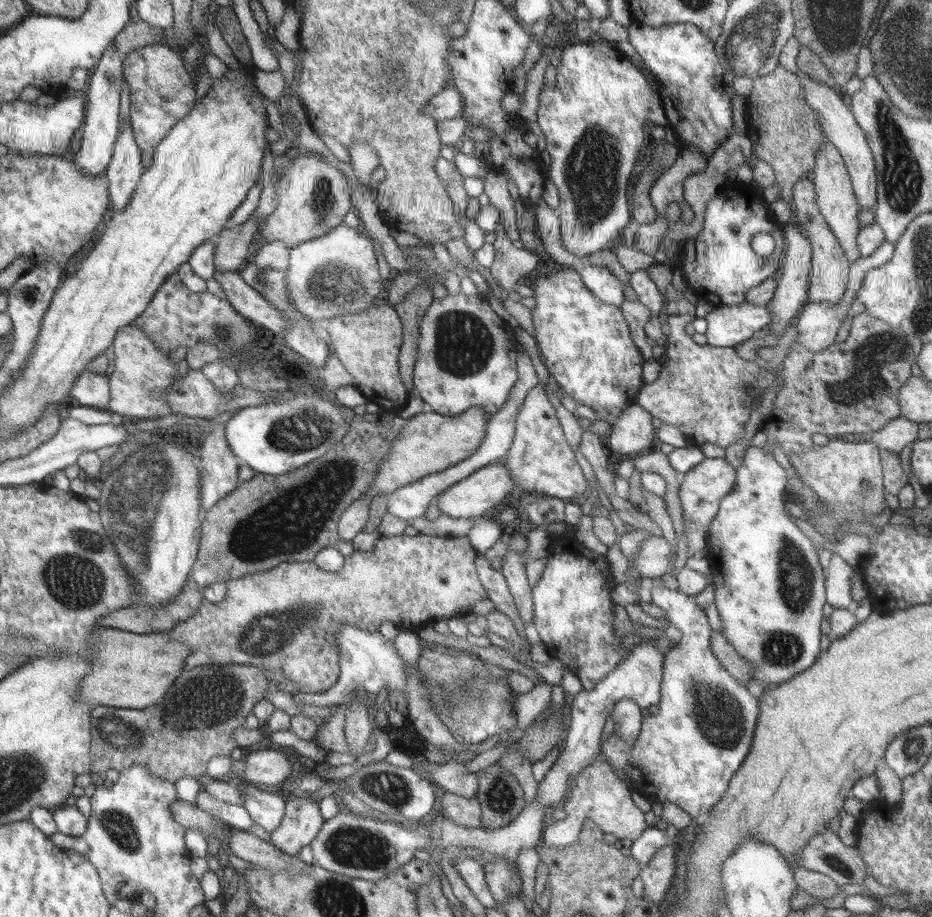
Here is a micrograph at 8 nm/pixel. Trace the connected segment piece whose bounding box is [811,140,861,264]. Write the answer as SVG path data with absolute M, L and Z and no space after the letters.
M825 140L825 144L821 146L821 150L815 154L815 170L811 172L813 176L813 186L815 186L815 202L817 202L817 208L821 212L821 216L825 218L827 226L831 228L833 236L837 238L841 250L845 252L847 260L853 264L857 258L861 258L859 254L859 248L857 248L857 232L861 230L861 224L859 224L859 212L861 212L861 204L857 202L857 196L853 192L853 182L851 182L851 176L847 172L847 166L843 164L843 158L839 156L839 150L829 142Z

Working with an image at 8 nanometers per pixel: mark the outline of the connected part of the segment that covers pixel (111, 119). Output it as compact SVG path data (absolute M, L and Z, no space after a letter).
M111 44L99 64L91 70L91 78L85 90L85 120L81 128L81 138L77 140L77 148L73 154L73 162L87 174L87 176L101 176L111 162L111 154L119 136L119 92L121 92L121 78L123 78L123 56Z

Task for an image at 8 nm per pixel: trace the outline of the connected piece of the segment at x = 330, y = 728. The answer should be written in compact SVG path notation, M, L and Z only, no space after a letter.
M339 706L339 710L327 720L327 724L313 734L313 742L319 744L325 752L347 752L349 744L345 738L345 712L347 706Z

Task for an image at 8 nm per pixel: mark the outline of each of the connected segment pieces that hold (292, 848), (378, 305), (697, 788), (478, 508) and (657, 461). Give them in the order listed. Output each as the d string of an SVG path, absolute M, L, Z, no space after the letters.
M301 794L289 796L281 824L269 834L269 844L283 854L297 856L321 832L321 824L317 804L303 800Z
M375 302L371 308L359 312L359 316L337 316L327 328L333 336L333 348L339 356L345 372L353 374L355 390L367 400L387 412L405 410L411 392L407 394L397 370L399 346L403 344L403 320L397 314L397 308L385 302Z
M653 578L647 586L651 588L651 602L667 612L665 618L671 626L681 630L681 640L663 658L659 712L643 718L635 742L629 744L617 732L611 732L607 738L601 738L599 752L621 780L627 778L631 792L639 792L657 804L677 804L693 820L705 820L751 750L759 700L709 650L713 630L693 596L679 590L671 592L661 578Z
M497 462L497 464L489 464L485 468L479 468L475 470L471 476L467 476L465 480L453 484L449 490L445 490L443 494L437 496L437 508L443 516L449 516L449 518L465 518L465 520L471 520L471 518L481 518L489 508L497 508L503 504L503 498L507 494L517 494L515 490L515 482L507 470L505 464Z
M655 450L651 454L645 454L645 456L637 456L631 460L633 468L639 470L641 474L643 472L651 472L651 474L659 474L665 478L667 486L665 486L665 496L663 496L663 502L665 502L665 510L669 514L669 520L671 520L671 526L673 526L673 534L677 538L677 558L673 562L673 570L671 574L677 576L677 572L687 564L687 558L689 558L689 548L687 548L687 536L685 536L685 528L683 528L683 510L681 510L681 500L677 496L677 488L681 484L681 478L685 474L677 472L675 468L671 468L669 460L667 460L667 454Z

